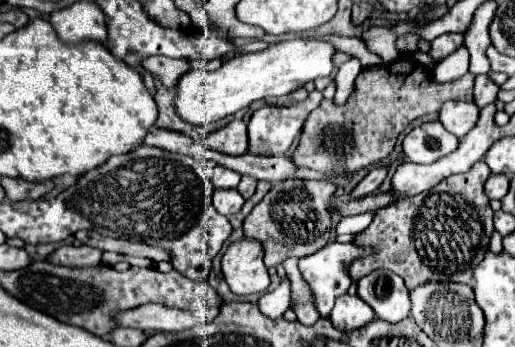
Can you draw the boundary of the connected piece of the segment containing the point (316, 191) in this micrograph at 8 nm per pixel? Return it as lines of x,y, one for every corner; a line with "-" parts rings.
283,180
275,184
251,210
251,214
243,222
243,230
247,238
255,238
263,244
267,268
283,264
285,258
311,256
329,242
329,232
333,226
329,204
335,196
335,190
337,182
333,180

